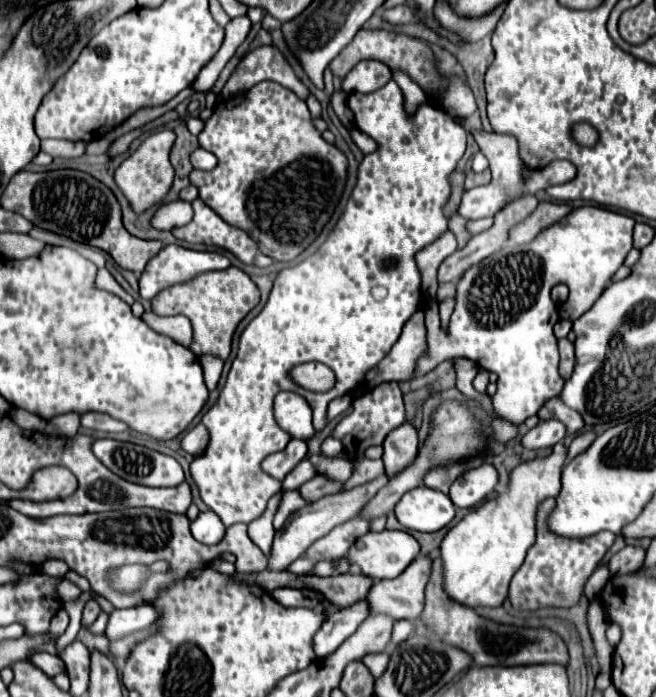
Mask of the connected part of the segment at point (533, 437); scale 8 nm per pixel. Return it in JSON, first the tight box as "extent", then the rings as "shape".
{"extent":[521,418,567,448],"shape":[[[557,418],[551,420],[539,420],[539,424],[525,434],[521,440],[525,448],[547,448],[561,442],[567,434],[567,428]]]}

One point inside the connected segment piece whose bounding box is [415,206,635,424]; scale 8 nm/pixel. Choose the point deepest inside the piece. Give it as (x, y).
(504, 315)

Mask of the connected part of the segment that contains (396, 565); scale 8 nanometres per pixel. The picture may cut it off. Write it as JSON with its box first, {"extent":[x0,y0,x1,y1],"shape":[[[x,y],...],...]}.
{"extent":[347,530,419,580],"shape":[[[383,530],[383,532],[367,532],[365,536],[357,538],[357,542],[349,548],[347,560],[351,566],[357,566],[357,570],[365,576],[371,576],[373,580],[383,578],[397,578],[419,554],[419,542],[401,530]]]}

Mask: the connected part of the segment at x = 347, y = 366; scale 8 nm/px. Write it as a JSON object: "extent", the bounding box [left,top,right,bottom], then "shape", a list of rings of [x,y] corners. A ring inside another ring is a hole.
{"extent":[191,80,467,526],"shape":[[[395,80],[387,82],[383,88],[379,88],[379,90],[375,90],[375,92],[369,92],[369,94],[359,94],[359,92],[349,94],[349,108],[351,108],[353,114],[355,114],[355,124],[357,124],[357,128],[359,128],[361,132],[369,134],[375,142],[379,142],[379,150],[373,152],[373,154],[367,154],[367,156],[363,158],[363,162],[361,162],[361,166],[359,166],[357,186],[355,186],[355,190],[353,190],[353,194],[351,194],[351,198],[349,198],[349,202],[347,202],[347,208],[345,208],[343,216],[339,218],[337,226],[333,228],[333,232],[329,234],[329,238],[325,240],[325,244],[323,244],[311,258],[305,258],[303,262],[299,262],[299,264],[295,264],[295,266],[291,266],[291,268],[285,268],[285,270],[281,270],[281,272],[277,274],[275,284],[273,284],[273,290],[271,290],[271,294],[269,294],[269,300],[267,300],[265,308],[259,312],[259,316],[257,316],[255,320],[249,322],[249,326],[245,328],[245,332],[243,332],[241,338],[239,338],[239,352],[237,352],[237,358],[233,360],[231,372],[229,372],[229,376],[227,376],[227,384],[225,384],[225,388],[221,390],[217,404],[203,416],[203,424],[209,428],[211,440],[209,440],[209,446],[207,446],[205,454],[203,454],[201,458],[195,458],[195,460],[193,460],[193,464],[191,464],[191,476],[193,476],[195,484],[199,486],[199,492],[201,492],[203,502],[205,502],[213,512],[217,512],[217,514],[221,516],[221,520],[223,520],[225,526],[231,526],[231,524],[237,524],[237,522],[249,524],[251,520],[259,518],[259,516],[265,512],[269,498],[275,496],[275,494],[281,490],[281,482],[275,480],[275,478],[271,478],[271,476],[267,476],[267,474],[263,474],[263,470],[261,470],[263,458],[269,456],[271,452],[285,450],[287,442],[291,440],[291,436],[285,434],[285,432],[277,426],[277,422],[271,418],[275,394],[281,392],[281,390],[291,390],[291,392],[301,394],[301,396],[307,400],[307,404],[313,408],[313,426],[315,426],[315,430],[321,430],[321,428],[327,424],[327,416],[325,416],[325,414],[327,414],[327,404],[329,404],[333,398],[337,398],[337,396],[343,396],[343,394],[353,392],[353,390],[357,388],[357,384],[363,382],[367,370],[371,370],[373,366],[377,366],[377,364],[385,358],[385,354],[387,354],[387,352],[391,350],[391,346],[397,342],[403,324],[419,310],[419,306],[421,306],[421,302],[423,302],[423,298],[421,298],[421,274],[419,274],[419,268],[417,268],[413,256],[415,256],[415,252],[419,252],[419,250],[425,248],[427,244],[435,242],[435,240],[447,230],[447,218],[445,218],[445,214],[443,214],[443,204],[445,204],[447,198],[449,198],[449,178],[447,178],[447,176],[455,170],[457,162],[461,160],[461,156],[463,156],[463,152],[465,152],[465,136],[467,136],[467,132],[463,130],[463,126],[459,126],[447,112],[443,112],[441,108],[435,108],[435,106],[431,106],[431,104],[423,104],[423,106],[419,108],[417,116],[415,116],[415,118],[409,118],[409,116],[405,114],[405,110],[403,110],[403,94],[401,94],[401,88],[397,86]],[[389,256],[397,258],[399,262],[397,262],[395,268],[391,268],[389,272],[385,272],[385,270],[381,268],[381,260],[385,260],[385,258],[389,258]],[[309,360],[319,360],[319,362],[327,364],[327,366],[335,372],[337,384],[335,384],[329,392],[307,392],[307,390],[303,390],[303,388],[299,388],[297,384],[291,382],[289,370],[291,370],[295,364],[303,364],[303,362],[309,362]]]}

